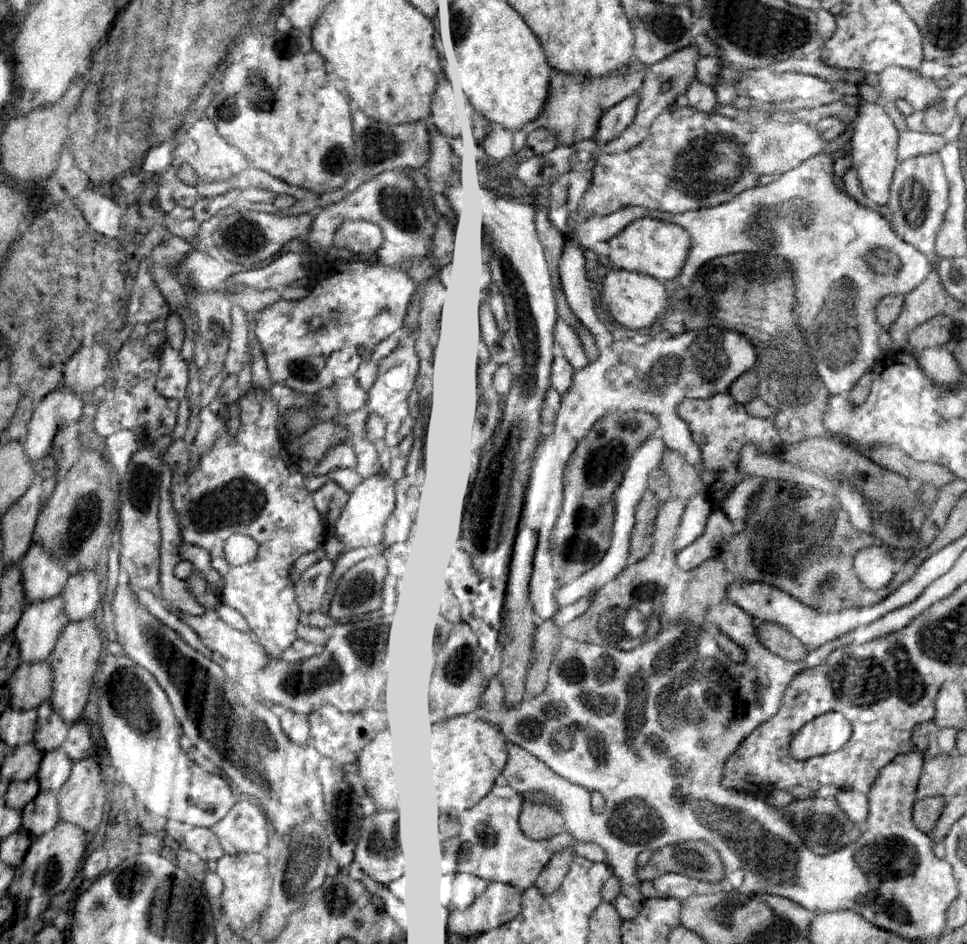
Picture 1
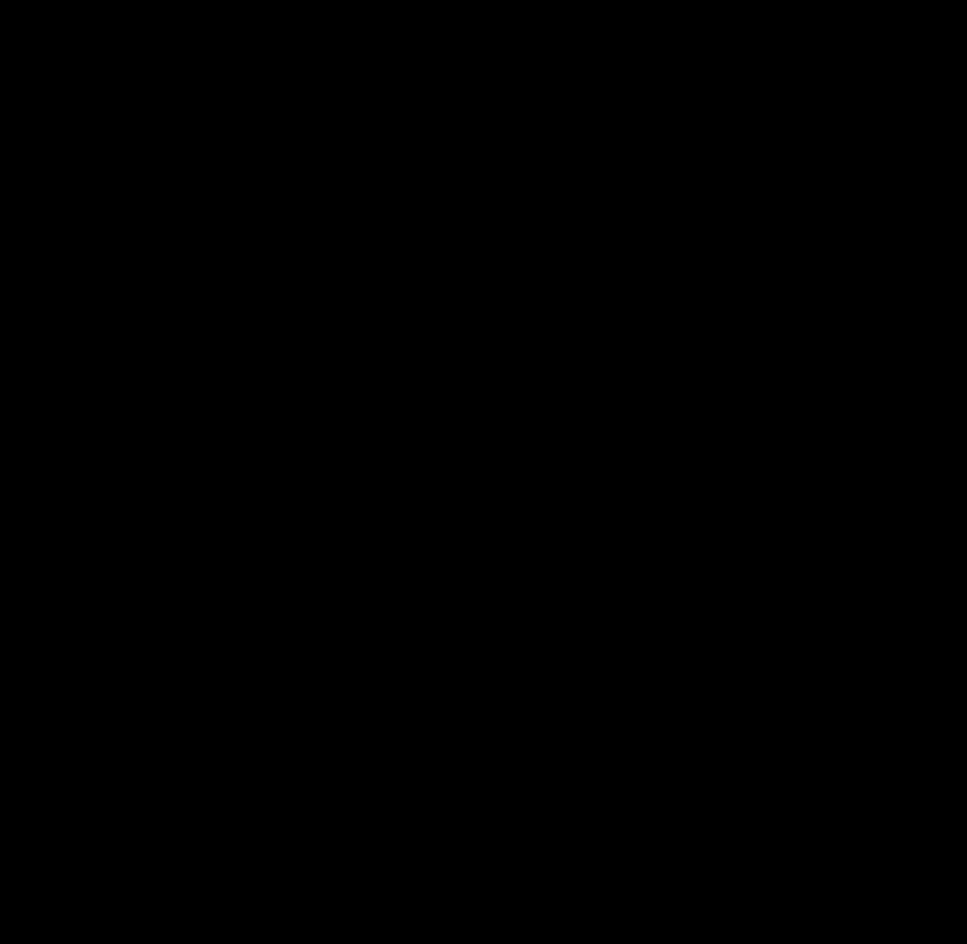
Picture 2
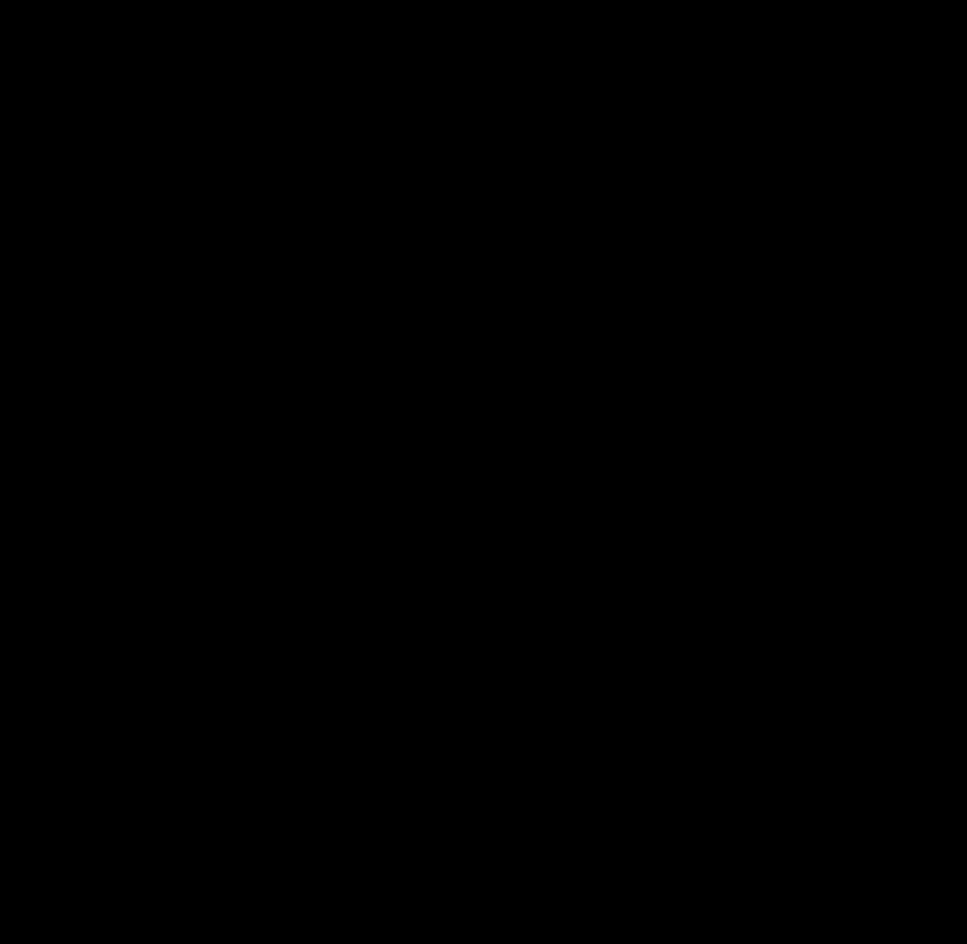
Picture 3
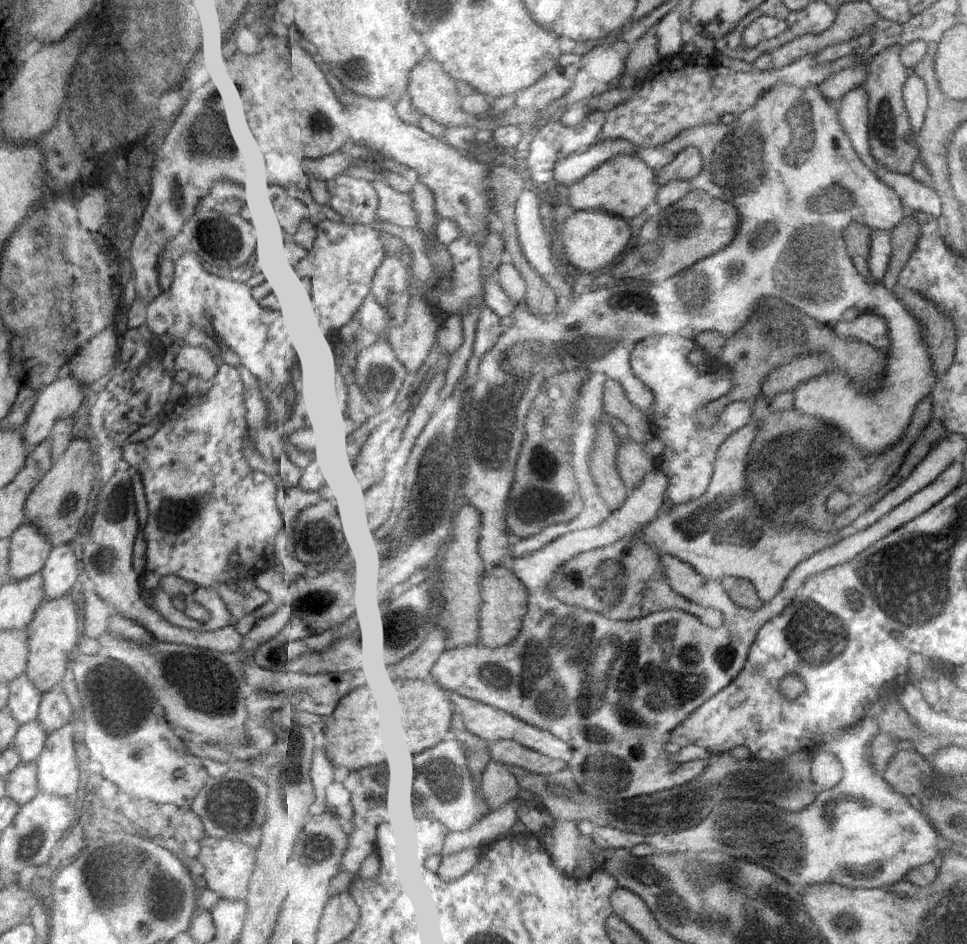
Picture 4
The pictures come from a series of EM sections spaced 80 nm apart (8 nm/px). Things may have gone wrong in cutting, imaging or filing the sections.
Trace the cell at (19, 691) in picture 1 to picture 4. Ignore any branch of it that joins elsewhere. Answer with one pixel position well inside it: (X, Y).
(5, 659)

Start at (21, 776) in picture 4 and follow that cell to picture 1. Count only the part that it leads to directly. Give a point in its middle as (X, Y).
(40, 817)

